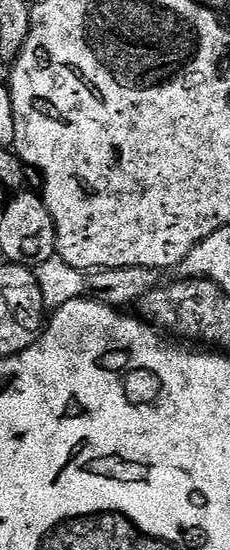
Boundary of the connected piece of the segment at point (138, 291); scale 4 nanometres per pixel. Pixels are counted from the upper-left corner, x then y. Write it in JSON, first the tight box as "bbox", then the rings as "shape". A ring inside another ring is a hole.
{"bbox":[36,258,160,310],"shape":[[[60,258],[41,264],[36,269],[36,275],[42,291],[42,303],[50,310],[64,306],[73,300],[85,300],[87,297],[100,298],[101,303],[113,305],[113,307],[122,310],[127,307],[125,304],[137,305],[138,301],[144,298],[146,292],[159,287],[160,284],[159,273],[148,268],[118,268],[115,272],[103,271],[101,274],[87,275],[87,273],[68,266]]]}

